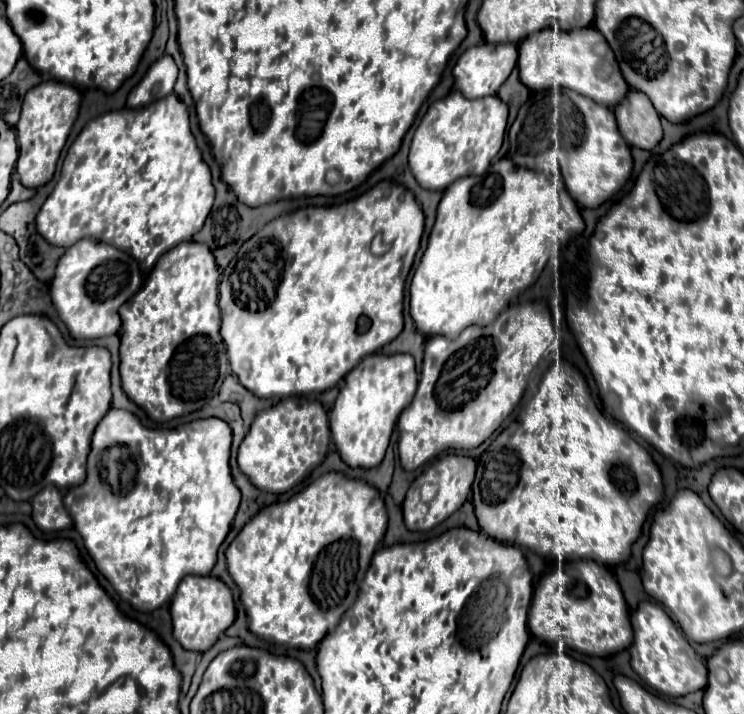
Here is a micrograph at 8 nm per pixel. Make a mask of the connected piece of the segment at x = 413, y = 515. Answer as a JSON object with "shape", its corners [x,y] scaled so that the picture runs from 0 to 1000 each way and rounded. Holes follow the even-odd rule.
{"shape":[[[601,636],[587,641],[585,647],[579,647],[571,661],[552,678],[552,683],[547,686],[544,703],[542,703],[542,720],[544,720],[544,734],[550,742],[579,742],[582,737],[587,737],[590,731],[595,731],[601,723],[606,723],[630,695],[636,669],[638,669],[638,644],[630,639],[614,639],[614,636]],[[577,675],[587,681],[587,692],[579,703],[571,703],[566,697],[566,681]]]}

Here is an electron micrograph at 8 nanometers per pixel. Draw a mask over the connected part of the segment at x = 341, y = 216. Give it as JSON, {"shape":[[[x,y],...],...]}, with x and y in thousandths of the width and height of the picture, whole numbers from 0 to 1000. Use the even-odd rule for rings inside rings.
{"shape":[[[512,252],[509,258],[504,258],[499,266],[493,266],[491,272],[485,272],[477,280],[466,280],[466,283],[453,286],[453,289],[413,289],[413,291],[402,291],[397,297],[380,300],[380,303],[359,311],[353,319],[348,319],[343,325],[343,331],[337,331],[337,336],[329,336],[327,347],[321,347],[321,353],[313,359],[310,370],[300,378],[300,392],[294,401],[294,431],[300,440],[297,471],[300,471],[300,479],[305,485],[310,518],[319,524],[321,535],[348,557],[437,549],[437,546],[448,543],[466,521],[472,521],[472,515],[477,515],[477,510],[483,510],[485,501],[504,496],[520,479],[526,479],[542,462],[542,403],[544,403],[544,389],[555,373],[555,361],[563,350],[569,311],[571,311],[571,303],[569,303],[566,289],[560,286],[558,275],[544,261],[539,261],[534,255]],[[507,325],[515,325],[515,339],[523,345],[523,350],[515,359],[504,359],[496,350],[499,336]],[[485,440],[499,445],[499,459],[488,468],[480,465],[480,445]]]}

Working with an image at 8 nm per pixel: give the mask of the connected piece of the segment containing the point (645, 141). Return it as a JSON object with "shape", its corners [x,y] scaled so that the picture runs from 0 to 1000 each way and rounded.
{"shape":[[[848,123],[843,134],[824,151],[829,176],[843,202],[875,210],[891,190],[886,160],[867,129]]]}

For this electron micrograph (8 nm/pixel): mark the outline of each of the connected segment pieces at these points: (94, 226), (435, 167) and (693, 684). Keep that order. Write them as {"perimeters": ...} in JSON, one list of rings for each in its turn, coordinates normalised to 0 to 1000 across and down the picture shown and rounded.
{"perimeters":[[[[227,77],[218,78],[198,98],[198,104],[190,109],[190,115],[184,118],[184,123],[179,123],[171,134],[171,148],[173,151],[165,151],[165,154],[152,154],[152,157],[141,157],[125,168],[117,171],[117,176],[109,182],[109,188],[101,193],[101,199],[93,204],[93,213],[85,224],[85,235],[82,235],[82,249],[79,255],[74,258],[71,269],[63,275],[60,286],[55,289],[52,294],[52,303],[50,303],[50,325],[66,339],[66,342],[74,342],[74,345],[95,345],[101,342],[106,333],[128,333],[133,339],[144,339],[144,342],[152,342],[168,353],[173,353],[179,361],[184,361],[190,367],[192,375],[206,375],[206,370],[211,367],[211,361],[216,356],[222,356],[227,347],[238,345],[241,339],[246,336],[257,336],[262,325],[270,322],[278,300],[284,297],[284,289],[286,289],[286,280],[289,280],[289,263],[284,258],[284,241],[281,241],[281,232],[273,227],[270,221],[270,213],[262,202],[262,193],[257,188],[257,179],[254,179],[254,162],[251,162],[251,151],[249,146],[241,140],[241,134],[230,132],[233,129],[233,118],[238,112],[238,91],[233,81]]],[[[617,126],[582,143],[566,165],[550,207],[550,235],[574,266],[595,269],[606,255],[630,244],[649,244],[676,202],[681,176],[681,146],[668,134],[628,140]]],[[[862,843],[859,852],[848,860],[851,877],[851,902],[845,908],[848,933],[875,964],[894,975],[921,975],[931,966],[950,961],[950,936],[948,924],[937,919],[929,902],[921,896],[918,885],[897,863],[897,857],[880,843]]]]}

